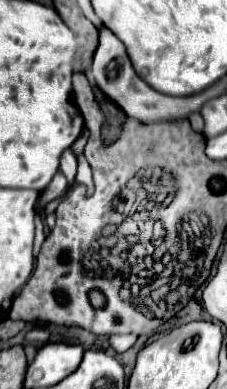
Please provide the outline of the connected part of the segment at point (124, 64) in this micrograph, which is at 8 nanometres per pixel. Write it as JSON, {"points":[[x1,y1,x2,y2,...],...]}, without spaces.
{"points":[[101,27,99,33,101,33,101,39,99,39,99,47,95,51,95,59,93,59,93,75,97,79,99,89,109,99,113,99,129,117,135,117,143,123,153,123,153,121,161,121,161,119,181,119,193,111,199,111,203,107,203,103,209,101,205,91,201,91,193,97,169,97,169,95,155,91,133,69,133,63,127,55,125,45,121,43,121,39,117,39,117,35,107,27]]}

